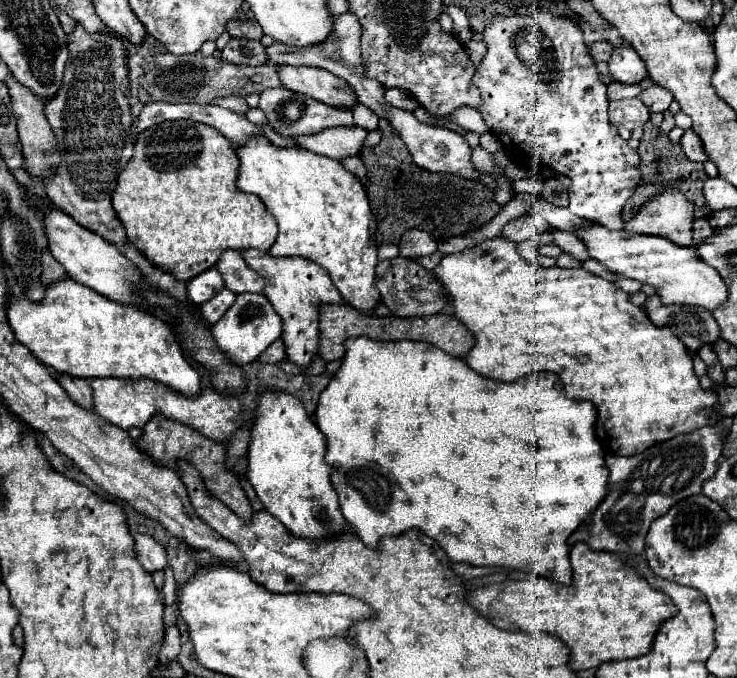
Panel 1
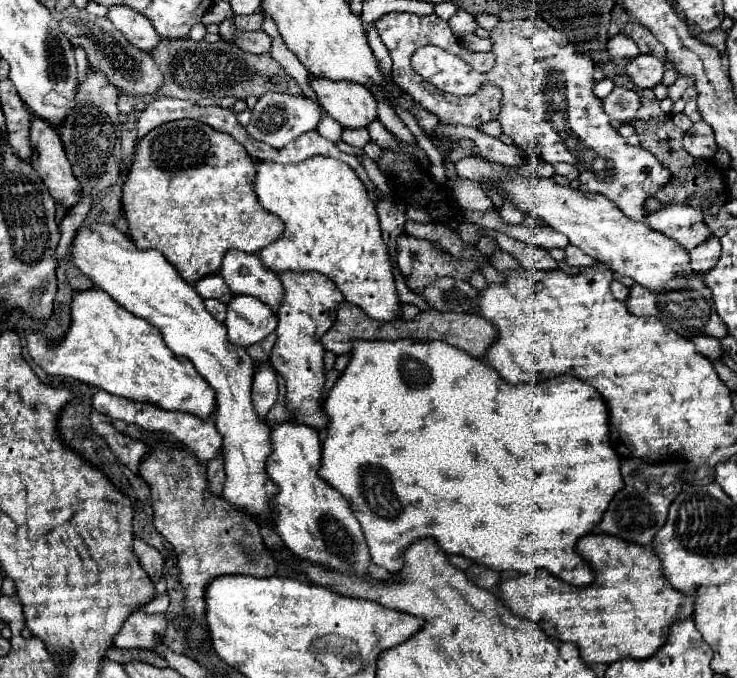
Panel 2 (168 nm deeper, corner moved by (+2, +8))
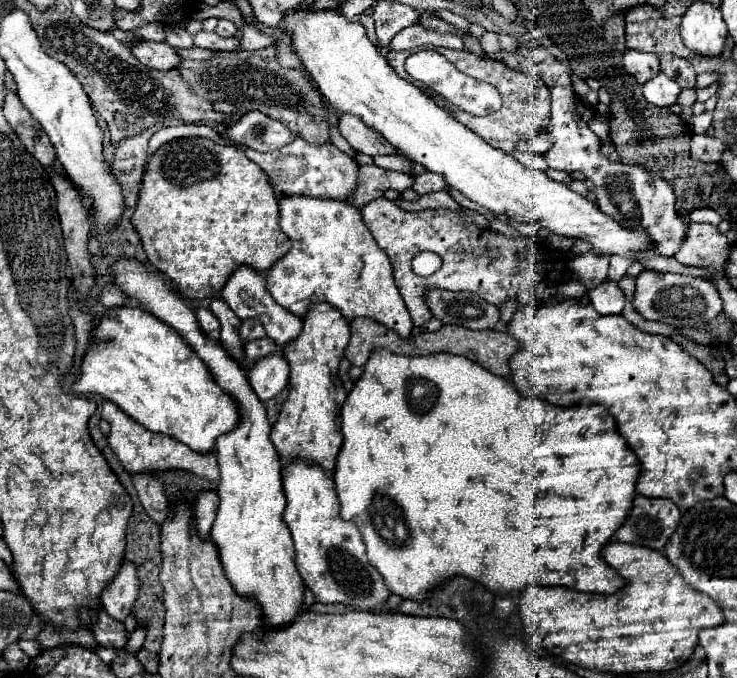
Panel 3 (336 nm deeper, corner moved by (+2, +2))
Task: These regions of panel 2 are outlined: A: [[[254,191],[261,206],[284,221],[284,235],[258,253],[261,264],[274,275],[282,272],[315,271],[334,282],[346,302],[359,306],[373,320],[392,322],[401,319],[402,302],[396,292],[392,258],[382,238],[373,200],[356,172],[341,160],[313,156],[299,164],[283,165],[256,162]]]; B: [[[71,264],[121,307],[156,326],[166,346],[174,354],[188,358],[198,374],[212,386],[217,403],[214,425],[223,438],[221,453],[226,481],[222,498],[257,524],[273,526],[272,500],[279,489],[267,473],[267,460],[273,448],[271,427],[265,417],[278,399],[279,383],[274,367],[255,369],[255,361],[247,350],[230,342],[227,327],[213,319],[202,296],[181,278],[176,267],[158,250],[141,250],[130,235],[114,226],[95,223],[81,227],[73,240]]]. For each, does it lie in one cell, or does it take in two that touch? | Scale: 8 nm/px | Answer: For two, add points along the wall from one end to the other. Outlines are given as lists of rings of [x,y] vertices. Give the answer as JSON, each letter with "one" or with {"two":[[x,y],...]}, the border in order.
{"A":"one","B":{"two":[[255,369],[252,376],[251,401],[255,411],[264,419]]}}

